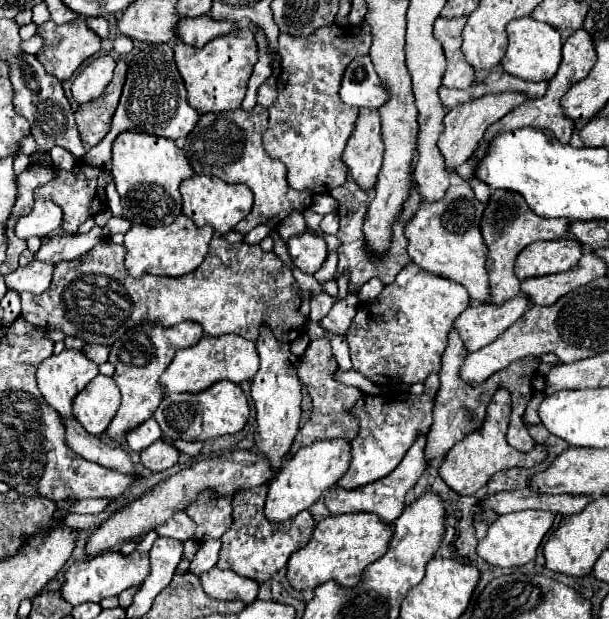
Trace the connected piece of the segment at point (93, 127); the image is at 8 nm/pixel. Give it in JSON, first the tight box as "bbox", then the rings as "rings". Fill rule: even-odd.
{"bbox":[75,60,127,148],"rings":[[[119,60],[115,66],[115,72],[113,72],[113,80],[105,88],[105,92],[97,100],[91,100],[77,108],[75,122],[77,122],[77,130],[79,130],[85,146],[91,148],[91,146],[99,144],[105,138],[105,134],[109,132],[111,116],[113,116],[119,96],[121,96],[125,72],[127,72],[127,64],[123,60]]]}

